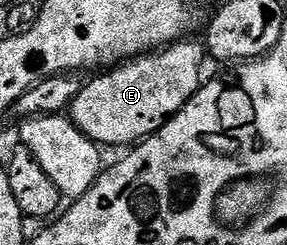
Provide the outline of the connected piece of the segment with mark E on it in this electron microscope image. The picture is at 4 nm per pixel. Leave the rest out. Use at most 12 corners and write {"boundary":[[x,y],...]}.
{"boundary":[[204,44],[84,82],[70,119],[104,148],[160,131],[199,92]]}

